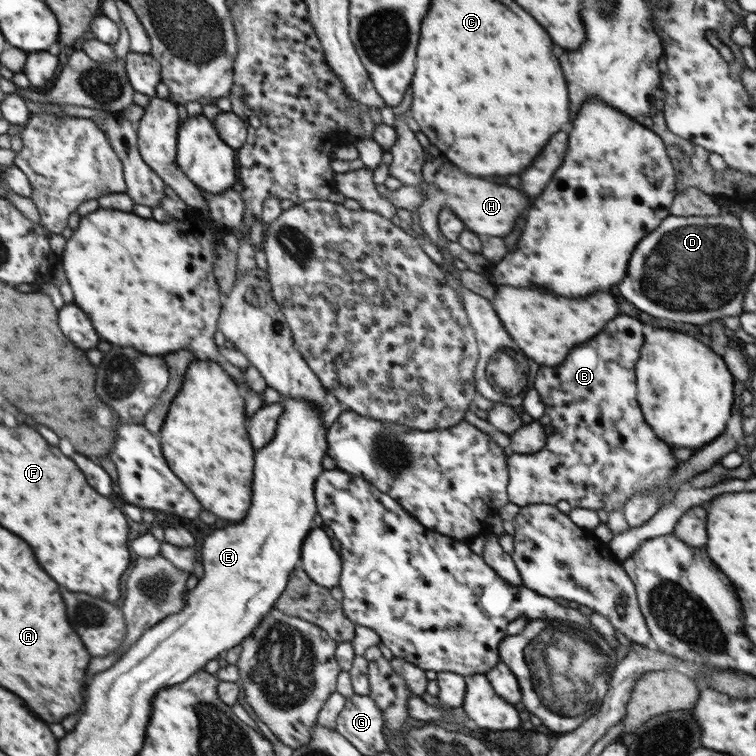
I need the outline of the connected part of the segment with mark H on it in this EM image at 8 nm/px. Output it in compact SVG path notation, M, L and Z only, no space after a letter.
M440 154L432 156L430 161L423 164L423 180L418 187L422 187L426 198L415 211L420 216L420 226L426 236L434 242L438 230L438 218L441 210L446 207L476 234L486 234L486 236L506 236L514 230L516 222L524 216L524 212L530 208L528 198L510 186L498 186L492 182L486 182L482 178L472 178L466 172L458 170L454 164L444 160Z

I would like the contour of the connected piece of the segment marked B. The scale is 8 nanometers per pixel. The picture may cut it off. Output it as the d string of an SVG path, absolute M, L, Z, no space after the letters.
M616 316L590 342L574 348L564 364L539 368L533 392L542 399L554 429L547 436L545 447L537 453L507 456L509 502L523 507L529 504L556 505L560 500L566 500L572 509L596 511L602 508L610 513L623 508L631 496L639 492L655 492L659 506L675 500L678 490L665 487L664 480L671 478L682 462L674 457L673 449L655 435L637 401L635 366L644 344L643 336L640 320L632 316Z

